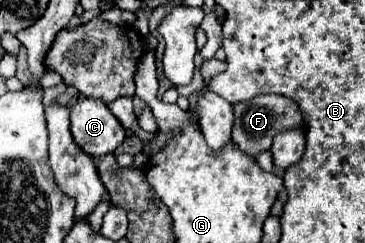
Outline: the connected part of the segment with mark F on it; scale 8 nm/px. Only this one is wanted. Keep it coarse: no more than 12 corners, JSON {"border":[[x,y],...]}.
{"border":[[283,95],[233,105],[233,141],[257,157],[271,139],[301,127]]}

